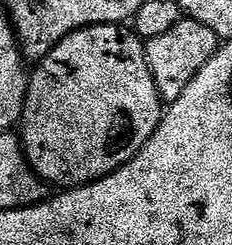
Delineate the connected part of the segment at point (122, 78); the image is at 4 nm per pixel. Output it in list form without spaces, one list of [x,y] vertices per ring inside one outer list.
[[[123,23],[118,25],[87,25],[84,29],[73,31],[68,37],[58,41],[47,53],[46,57],[34,66],[27,82],[27,98],[23,104],[23,116],[21,118],[23,152],[26,153],[27,161],[35,170],[37,176],[42,177],[44,181],[52,186],[78,187],[88,185],[90,181],[100,181],[102,177],[117,171],[125,162],[133,159],[133,155],[137,155],[137,151],[141,151],[141,147],[145,147],[145,143],[151,138],[153,131],[157,131],[164,112],[164,102],[159,100],[159,92],[153,83],[153,75],[149,71],[147,47],[144,39],[138,36],[134,28]]]

